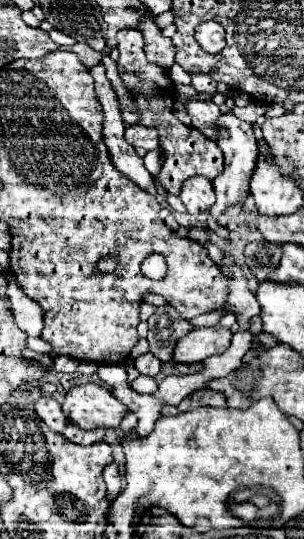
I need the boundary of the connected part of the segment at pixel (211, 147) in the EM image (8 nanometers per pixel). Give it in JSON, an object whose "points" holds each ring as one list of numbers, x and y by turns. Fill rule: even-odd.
{"points":[[124,28,116,34,116,40,120,50,120,56,116,62,120,68,120,80,124,82,126,92,134,102,138,122,156,128,160,134,160,150,164,160,162,160,162,170,158,174,158,180,164,186,164,190,178,194,184,180,192,176,204,176,208,180,214,180,218,174,224,172,222,150,218,148,218,144,202,136,196,128,182,124,174,116,174,84,166,68,158,68,156,64,150,64,146,60,146,54,142,52,142,44,144,44,142,32,134,28]]}

